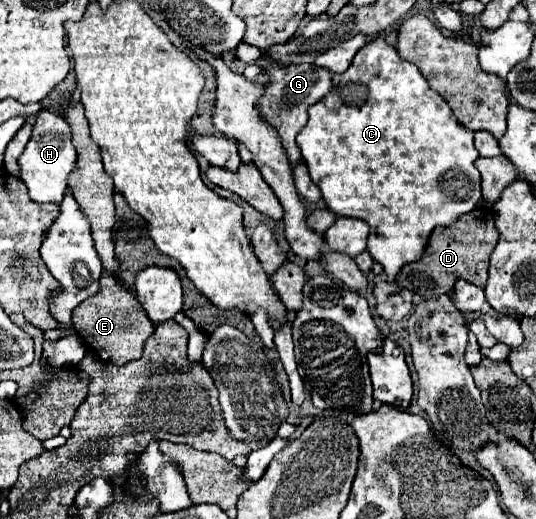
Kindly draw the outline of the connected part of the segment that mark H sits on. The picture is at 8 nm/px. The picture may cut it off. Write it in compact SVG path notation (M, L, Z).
M41 110L37 114L37 122L33 126L31 140L19 158L19 168L21 168L19 178L29 188L31 200L61 204L61 200L69 188L67 178L75 170L75 164L77 164L77 152L75 152L75 146L71 144L71 128L69 128L67 120L49 110Z

